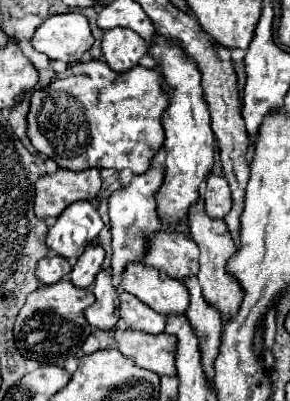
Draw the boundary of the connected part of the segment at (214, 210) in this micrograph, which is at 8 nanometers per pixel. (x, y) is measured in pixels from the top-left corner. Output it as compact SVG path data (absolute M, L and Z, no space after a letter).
M209 176L205 190L205 212L211 218L223 220L231 210L231 190L223 176Z

